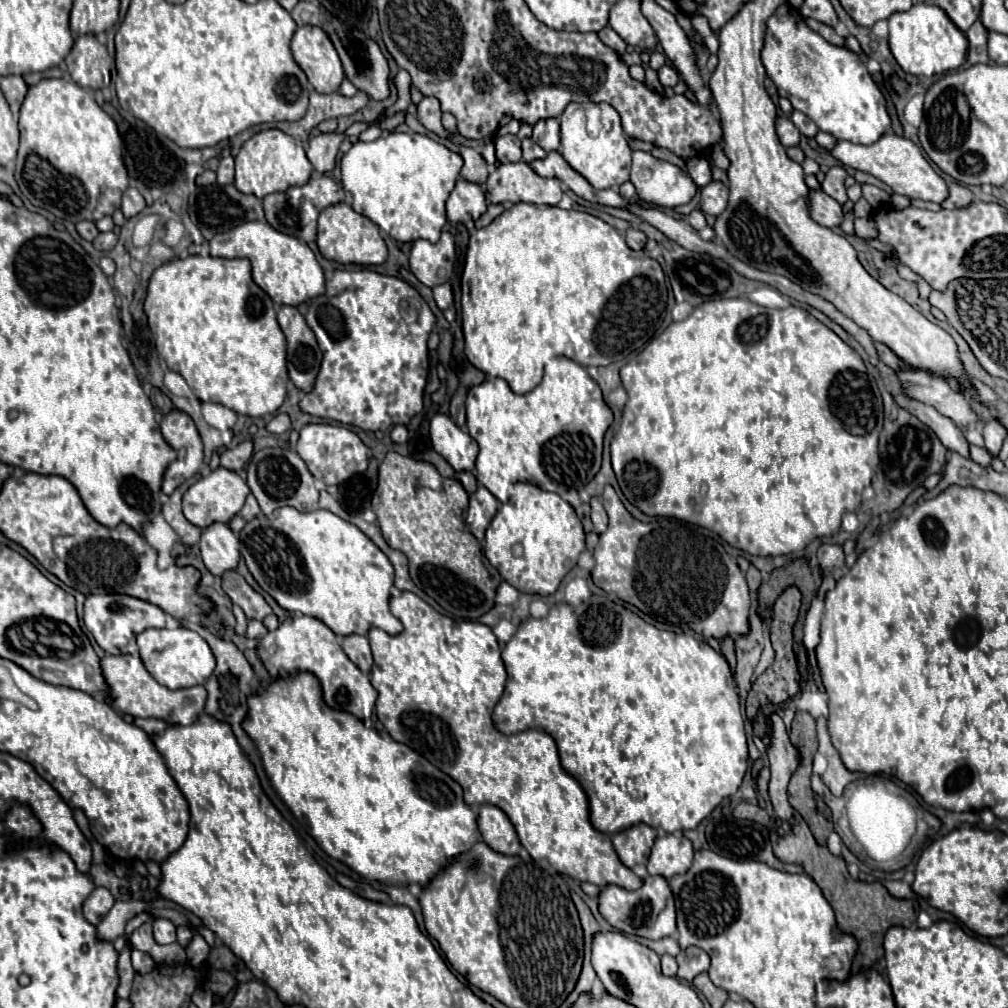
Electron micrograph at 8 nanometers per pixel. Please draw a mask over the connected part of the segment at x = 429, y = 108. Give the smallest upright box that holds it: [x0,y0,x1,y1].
[417,97,451,139]

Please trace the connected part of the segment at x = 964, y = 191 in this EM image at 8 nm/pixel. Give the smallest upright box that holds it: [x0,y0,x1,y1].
[943,183,975,209]

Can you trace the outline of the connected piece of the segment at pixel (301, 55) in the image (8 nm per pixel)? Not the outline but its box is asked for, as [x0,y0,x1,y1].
[291,25,345,93]

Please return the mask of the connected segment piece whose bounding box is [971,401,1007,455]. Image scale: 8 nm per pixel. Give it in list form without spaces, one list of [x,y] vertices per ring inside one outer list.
[[[971,401],[971,405],[977,407],[977,411],[979,411],[981,419],[983,419],[983,437],[985,437],[985,447],[987,447],[987,451],[991,451],[993,455],[997,455],[999,449],[1001,449],[1001,445],[1003,445],[1003,441],[1005,441],[1005,437],[1007,437],[1007,429],[1003,427],[1003,423],[1001,423],[999,419],[995,419],[995,417],[987,411],[987,407],[985,407],[983,403]]]

